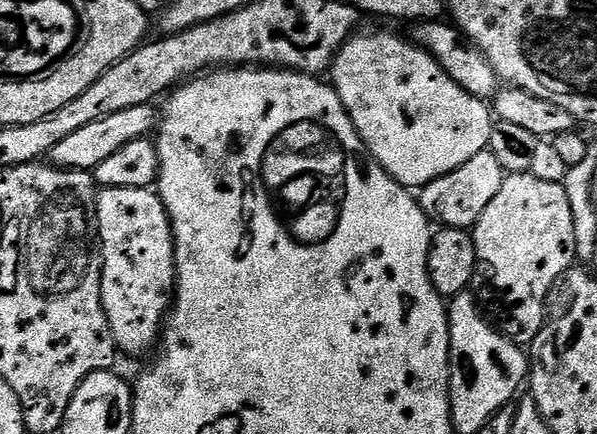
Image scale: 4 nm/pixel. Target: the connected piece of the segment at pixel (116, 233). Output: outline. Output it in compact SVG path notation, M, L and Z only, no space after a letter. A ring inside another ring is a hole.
M102 188L97 191L96 205L98 208L98 240L100 243L100 253L102 256L102 303L104 312L108 316L110 331L114 337L114 344L123 355L126 354L146 354L155 349L160 342L160 331L164 325L164 319L172 306L172 295L176 285L176 275L174 272L174 234L170 231L170 217L166 215L166 209L161 198L153 189L147 188Z

